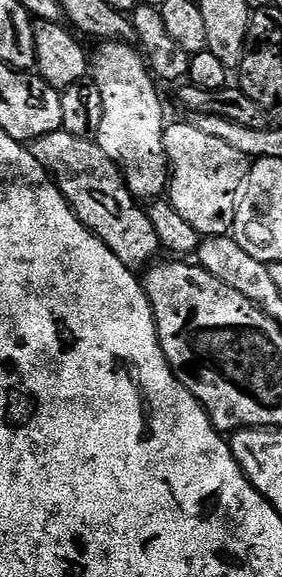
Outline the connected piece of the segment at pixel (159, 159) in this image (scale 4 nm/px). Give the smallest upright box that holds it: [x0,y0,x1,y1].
[89,39,169,202]

